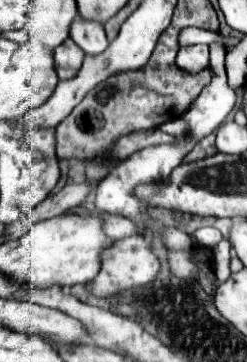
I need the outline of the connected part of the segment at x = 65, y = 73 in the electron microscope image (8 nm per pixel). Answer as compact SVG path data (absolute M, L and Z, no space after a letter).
M68 38L54 50L54 66L60 80L68 80L76 74L76 68L80 68L80 60L84 58L84 52Z

